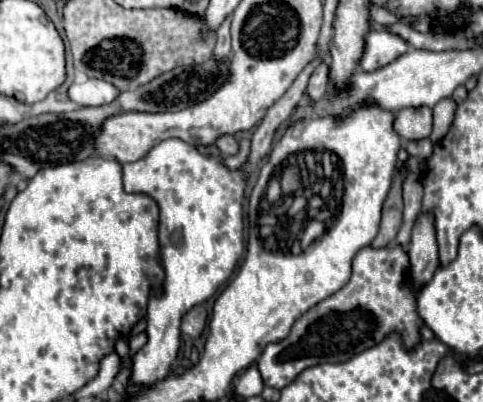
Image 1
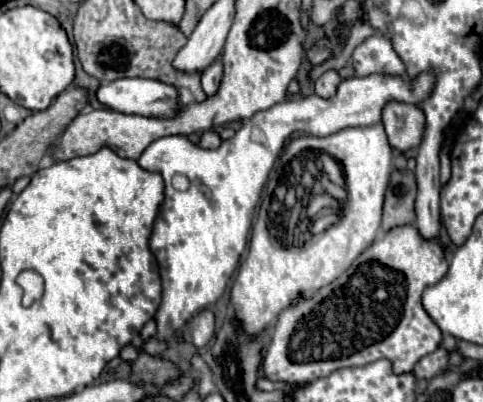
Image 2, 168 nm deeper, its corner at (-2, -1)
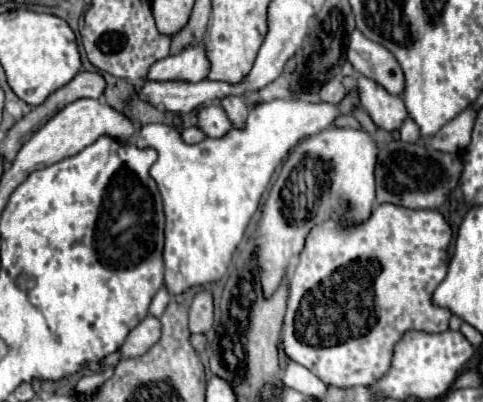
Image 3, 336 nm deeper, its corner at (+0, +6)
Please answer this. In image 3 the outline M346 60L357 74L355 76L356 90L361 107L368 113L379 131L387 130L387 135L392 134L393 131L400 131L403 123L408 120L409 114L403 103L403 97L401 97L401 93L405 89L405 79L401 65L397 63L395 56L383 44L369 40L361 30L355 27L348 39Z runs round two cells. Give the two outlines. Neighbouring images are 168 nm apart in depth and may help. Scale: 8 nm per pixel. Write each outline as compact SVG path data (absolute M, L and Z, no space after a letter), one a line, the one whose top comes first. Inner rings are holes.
M356 27L348 39L346 60L355 74L374 80L390 94L403 93L405 79L395 56L383 44L369 40Z
M366 76L355 77L361 107L368 113L379 131L387 130L387 135L393 131L400 131L403 123L409 118L403 97L390 94L380 84Z

